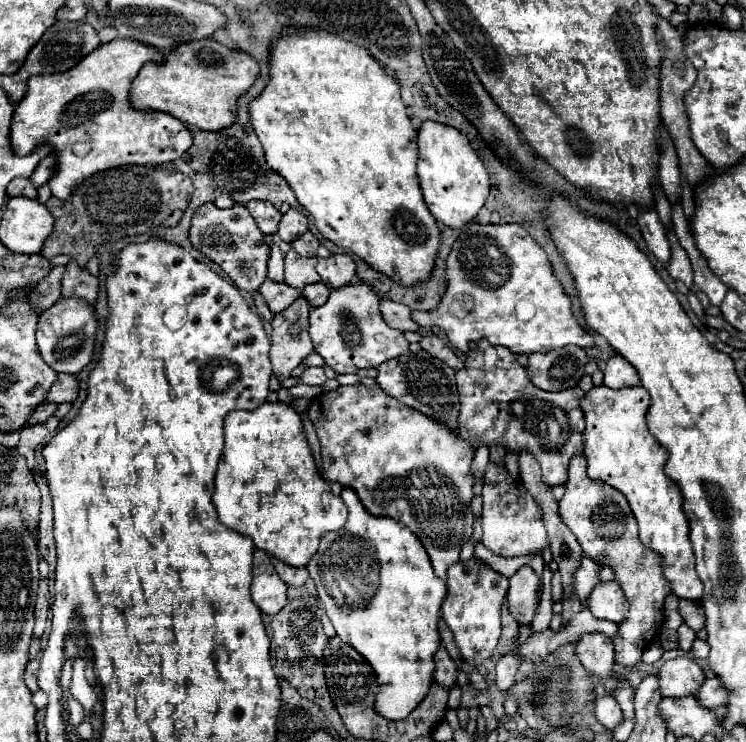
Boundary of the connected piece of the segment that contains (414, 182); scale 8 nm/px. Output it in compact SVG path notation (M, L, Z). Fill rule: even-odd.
M285 28L283 36L279 38L279 46L275 44L275 48L271 50L269 72L271 72L271 80L269 80L267 88L263 90L263 94L257 100L251 102L251 108L249 108L255 134L259 136L261 144L265 148L267 164L287 180L287 184L295 192L299 204L311 212L315 226L323 234L323 238L331 240L339 248L351 250L361 260L365 260L373 270L389 276L399 286L417 286L417 284L427 282L431 278L431 272L435 268L435 258L441 248L441 226L431 216L431 212L421 196L421 188L419 188L419 180L417 180L417 172L415 172L415 168L417 168L417 136L415 134L417 132L407 116L407 108L401 100L401 90L399 90L397 80L393 76L387 76L383 66L369 52L363 52L363 48L357 48L355 44L347 44L347 42L339 40L339 36L327 36L327 32L321 28L301 28L301 30Z

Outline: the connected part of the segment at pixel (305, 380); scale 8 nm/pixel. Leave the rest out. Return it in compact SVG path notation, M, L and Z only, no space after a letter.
M305 368L305 370L303 370L303 374L299 376L299 380L301 380L301 384L321 386L321 384L327 380L327 376L325 376L323 368Z

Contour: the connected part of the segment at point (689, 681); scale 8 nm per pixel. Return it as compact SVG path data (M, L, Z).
M681 656L675 660L669 660L661 666L659 674L659 692L661 696L691 696L697 692L699 684L703 684L705 674L695 664L695 660Z

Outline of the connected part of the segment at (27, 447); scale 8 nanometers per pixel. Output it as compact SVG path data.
M51 416L45 424L33 424L33 426L23 428L17 452L27 458L27 466L29 468L35 466L35 450L37 450L37 446L59 428L59 422L61 422L61 418Z

